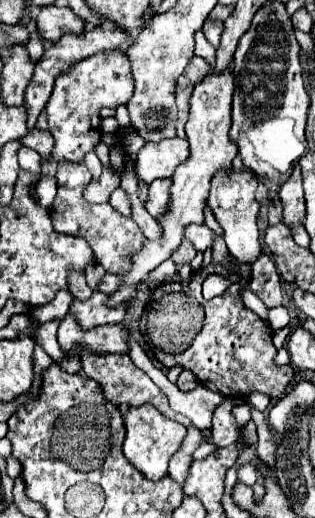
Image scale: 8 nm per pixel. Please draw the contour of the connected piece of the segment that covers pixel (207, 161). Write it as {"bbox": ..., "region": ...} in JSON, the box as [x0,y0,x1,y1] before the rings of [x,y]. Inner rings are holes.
{"bbox":[108,67,238,305],"region":[[[226,67],[220,73],[210,73],[206,75],[192,93],[190,99],[190,119],[186,123],[186,137],[190,141],[190,157],[176,169],[176,173],[172,175],[172,197],[170,197],[170,211],[158,219],[158,223],[164,227],[164,239],[162,243],[152,243],[146,241],[144,251],[138,251],[138,255],[134,255],[134,267],[132,271],[128,271],[128,275],[124,275],[124,285],[110,295],[108,305],[118,305],[118,303],[128,303],[134,293],[136,293],[136,283],[140,283],[148,271],[156,269],[162,261],[166,261],[170,257],[172,251],[176,251],[176,247],[182,243],[182,229],[190,223],[204,223],[204,207],[206,207],[206,199],[208,199],[208,187],[210,187],[210,179],[214,177],[214,173],[218,169],[228,169],[232,167],[232,161],[238,153],[236,143],[230,139],[228,131],[230,131],[230,117],[232,117],[232,91],[234,91],[234,79],[232,79],[232,67]]]}

